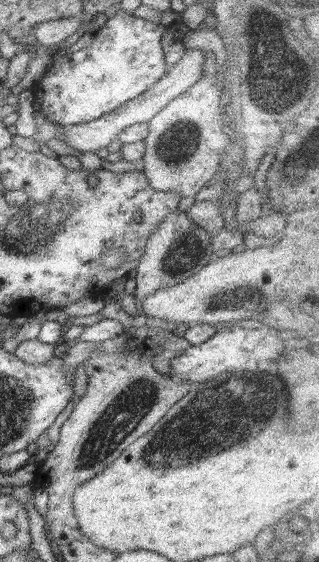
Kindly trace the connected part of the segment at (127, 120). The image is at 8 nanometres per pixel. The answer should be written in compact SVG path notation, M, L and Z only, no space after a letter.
M201 49L186 50L185 55L173 66L169 66L167 73L153 87L150 87L145 93L130 99L124 103L116 111L107 115L102 115L99 119L77 124L61 126L62 134L59 134L56 139L64 141L76 151L95 152L97 149L107 147L109 143L118 140L118 135L135 123L148 123L153 117L157 116L168 103L171 103L178 95L181 95L185 90L188 90L194 83L201 79L203 73L203 60L206 59L205 51Z

